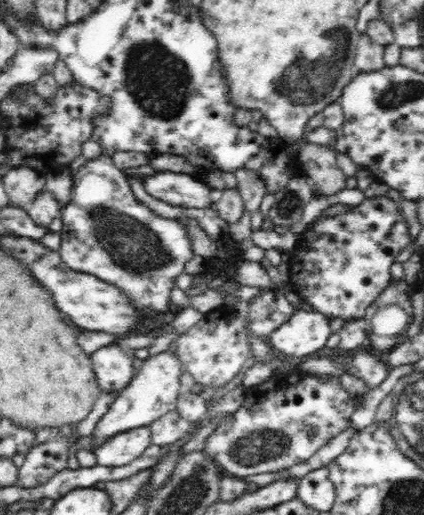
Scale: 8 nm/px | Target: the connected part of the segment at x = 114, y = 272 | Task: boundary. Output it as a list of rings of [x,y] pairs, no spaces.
[[[107,155],[87,161],[72,177],[72,198],[69,204],[61,209],[60,216],[63,226],[58,253],[63,262],[72,270],[98,276],[115,286],[123,286],[123,292],[127,290],[127,294],[131,294],[131,298],[139,302],[139,307],[149,307],[155,311],[167,311],[172,308],[169,296],[176,286],[175,279],[184,273],[185,264],[195,255],[191,252],[184,226],[175,219],[154,214],[143,202],[139,202],[133,195],[124,172],[117,169],[112,158]]]

